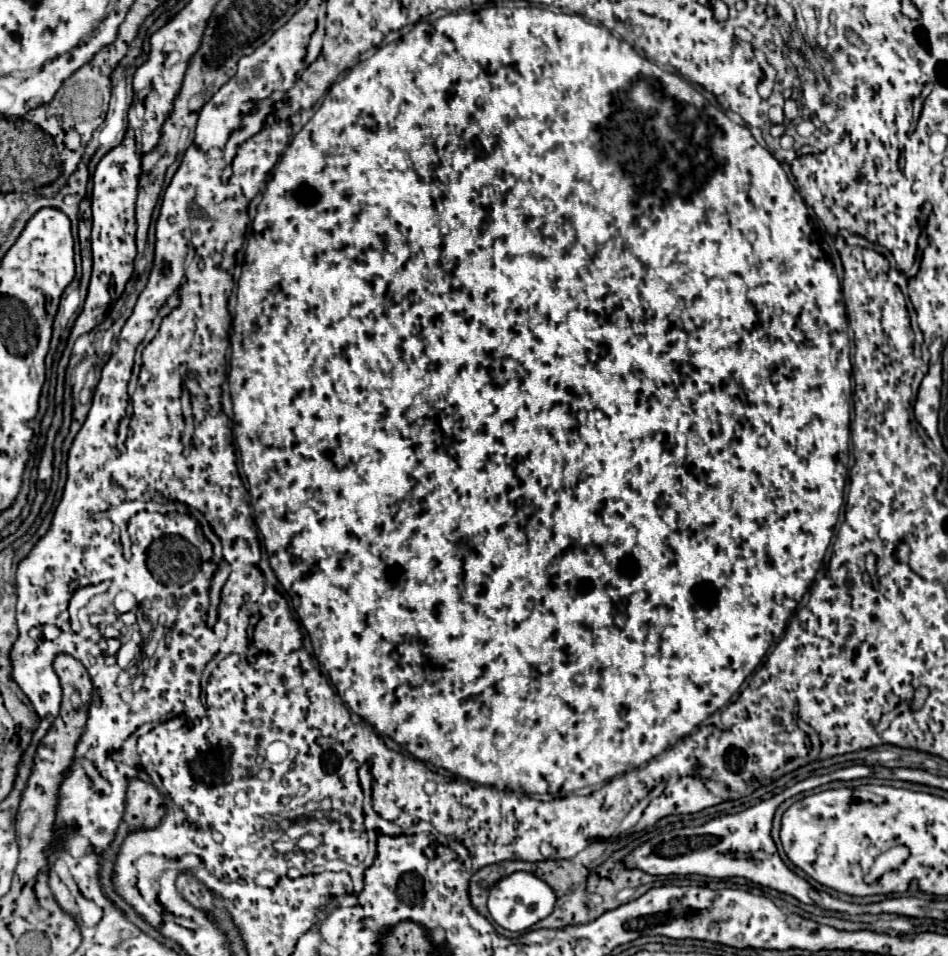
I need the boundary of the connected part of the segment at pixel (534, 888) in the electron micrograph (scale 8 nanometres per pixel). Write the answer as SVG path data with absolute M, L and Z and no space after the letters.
M515 872L507 878L501 878L489 892L489 912L493 920L511 930L511 932L523 932L537 924L539 920L546 918L553 912L557 897L552 888L537 876L529 872Z

